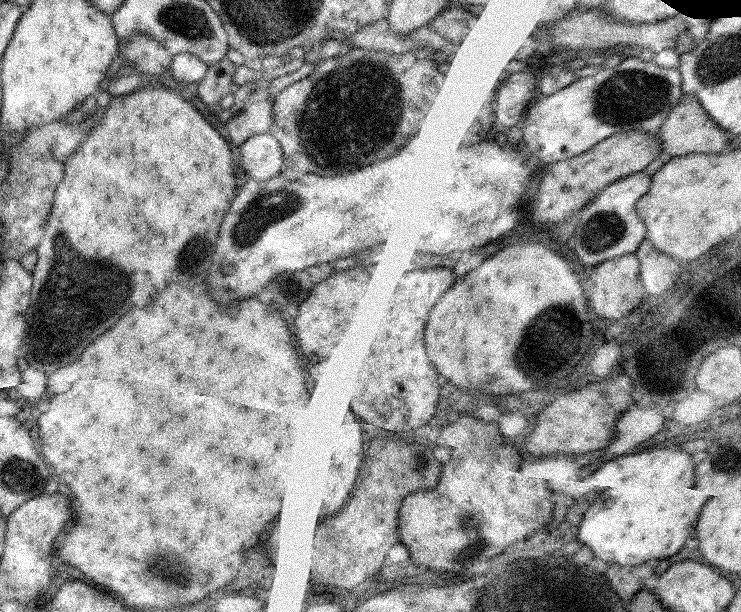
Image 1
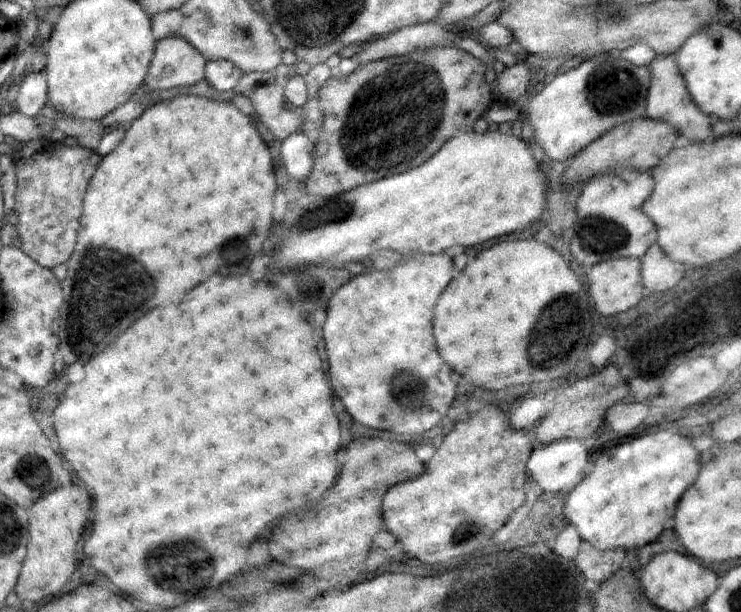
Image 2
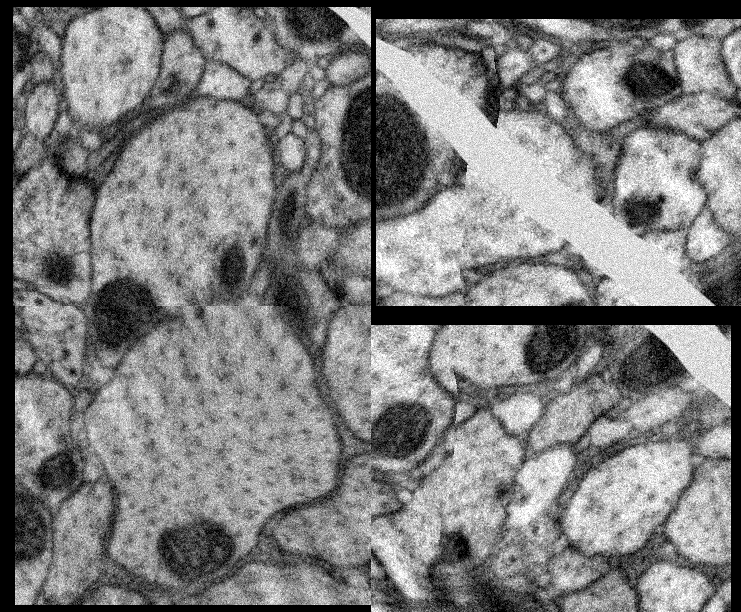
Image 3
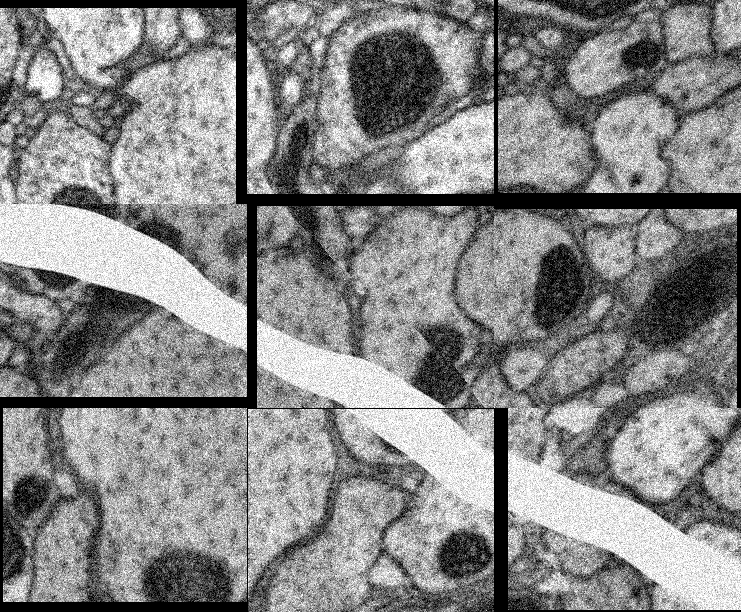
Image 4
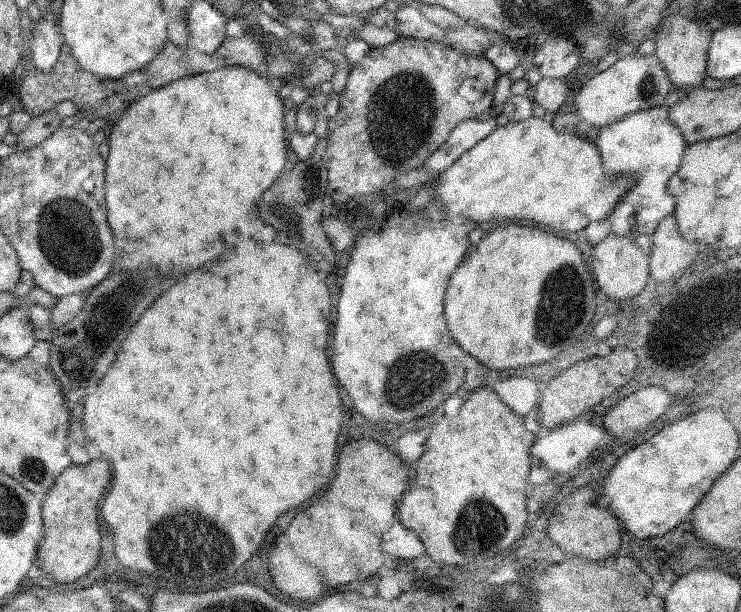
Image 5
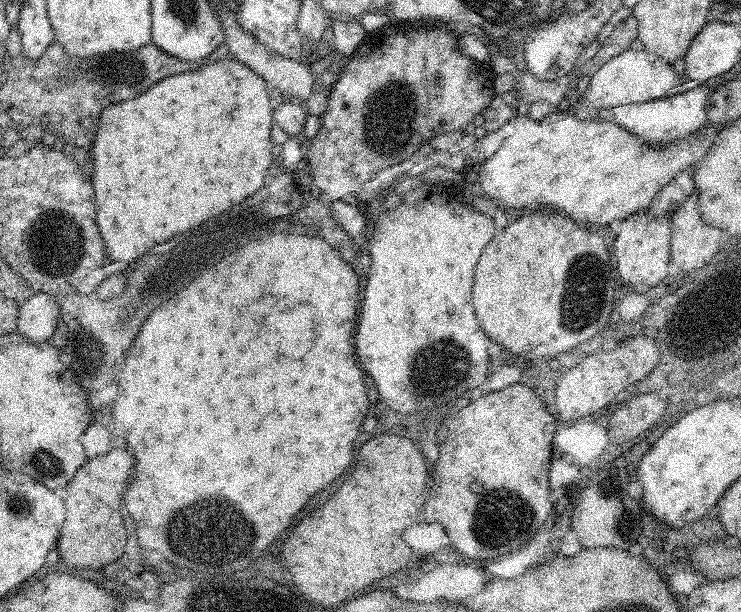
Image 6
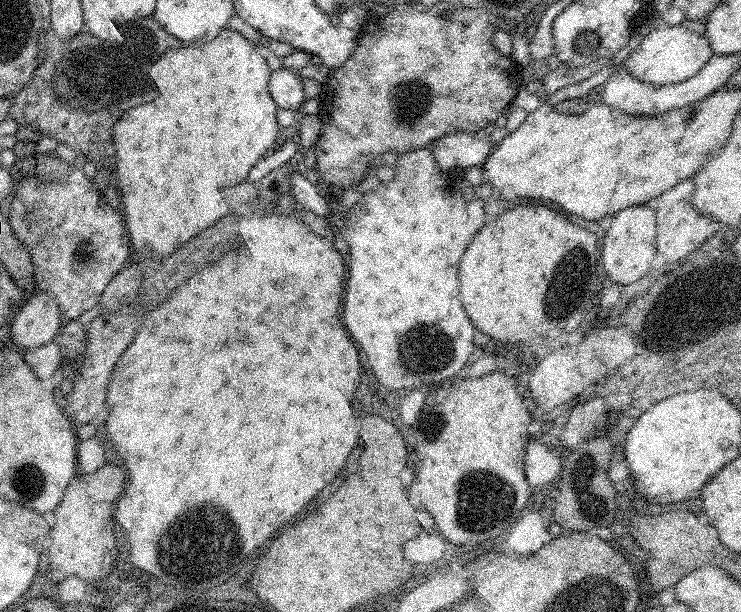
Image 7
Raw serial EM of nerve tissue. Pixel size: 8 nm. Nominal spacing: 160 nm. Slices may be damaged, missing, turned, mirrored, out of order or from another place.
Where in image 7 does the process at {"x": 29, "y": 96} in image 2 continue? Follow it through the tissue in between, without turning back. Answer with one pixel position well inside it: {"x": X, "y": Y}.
{"x": 67, "y": 19}

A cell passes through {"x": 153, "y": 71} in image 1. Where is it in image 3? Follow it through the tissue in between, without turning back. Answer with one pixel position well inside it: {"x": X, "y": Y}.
{"x": 184, "y": 68}

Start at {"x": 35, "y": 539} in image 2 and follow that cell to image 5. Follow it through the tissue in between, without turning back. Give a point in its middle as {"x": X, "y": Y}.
{"x": 72, "y": 513}

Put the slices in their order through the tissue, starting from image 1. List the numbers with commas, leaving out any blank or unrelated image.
1, 2, 3, 4, 5, 6, 7

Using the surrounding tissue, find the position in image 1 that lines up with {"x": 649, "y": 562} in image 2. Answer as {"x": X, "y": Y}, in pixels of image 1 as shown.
{"x": 679, "y": 574}

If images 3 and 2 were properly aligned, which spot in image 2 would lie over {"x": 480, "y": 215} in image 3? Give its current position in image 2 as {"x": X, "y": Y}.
{"x": 482, "y": 184}

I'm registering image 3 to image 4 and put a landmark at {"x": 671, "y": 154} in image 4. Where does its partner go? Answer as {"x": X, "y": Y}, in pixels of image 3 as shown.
{"x": 711, "y": 170}

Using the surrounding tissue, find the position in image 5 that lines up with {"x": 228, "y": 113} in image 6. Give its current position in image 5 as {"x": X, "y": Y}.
{"x": 245, "y": 108}

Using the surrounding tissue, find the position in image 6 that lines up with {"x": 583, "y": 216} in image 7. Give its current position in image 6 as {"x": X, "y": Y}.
{"x": 601, "y": 217}

